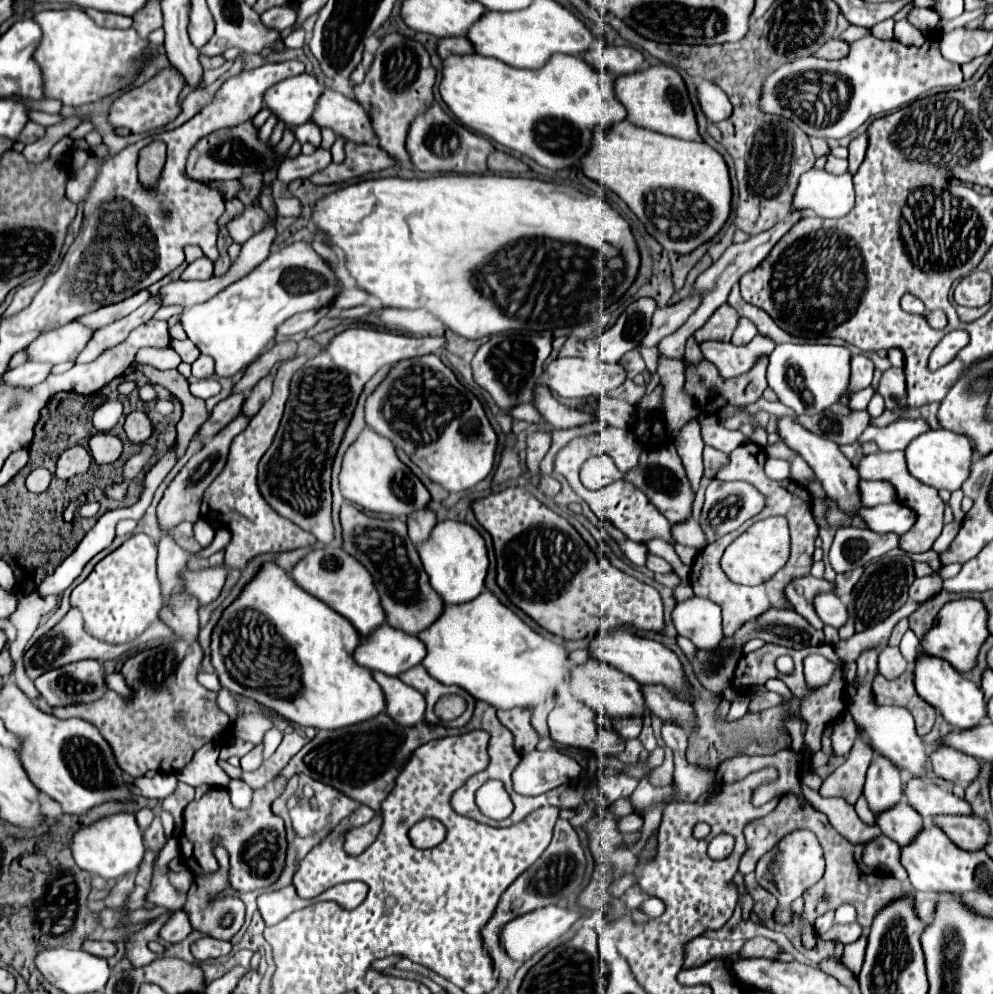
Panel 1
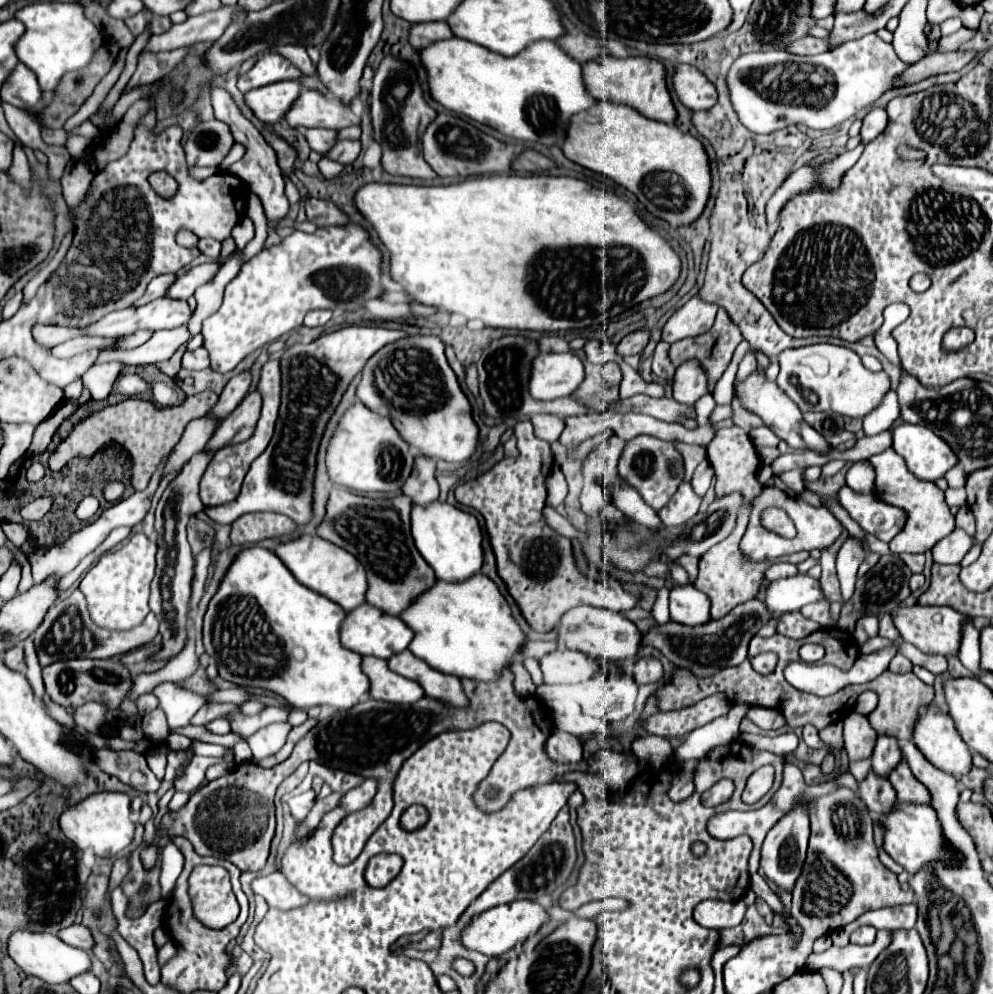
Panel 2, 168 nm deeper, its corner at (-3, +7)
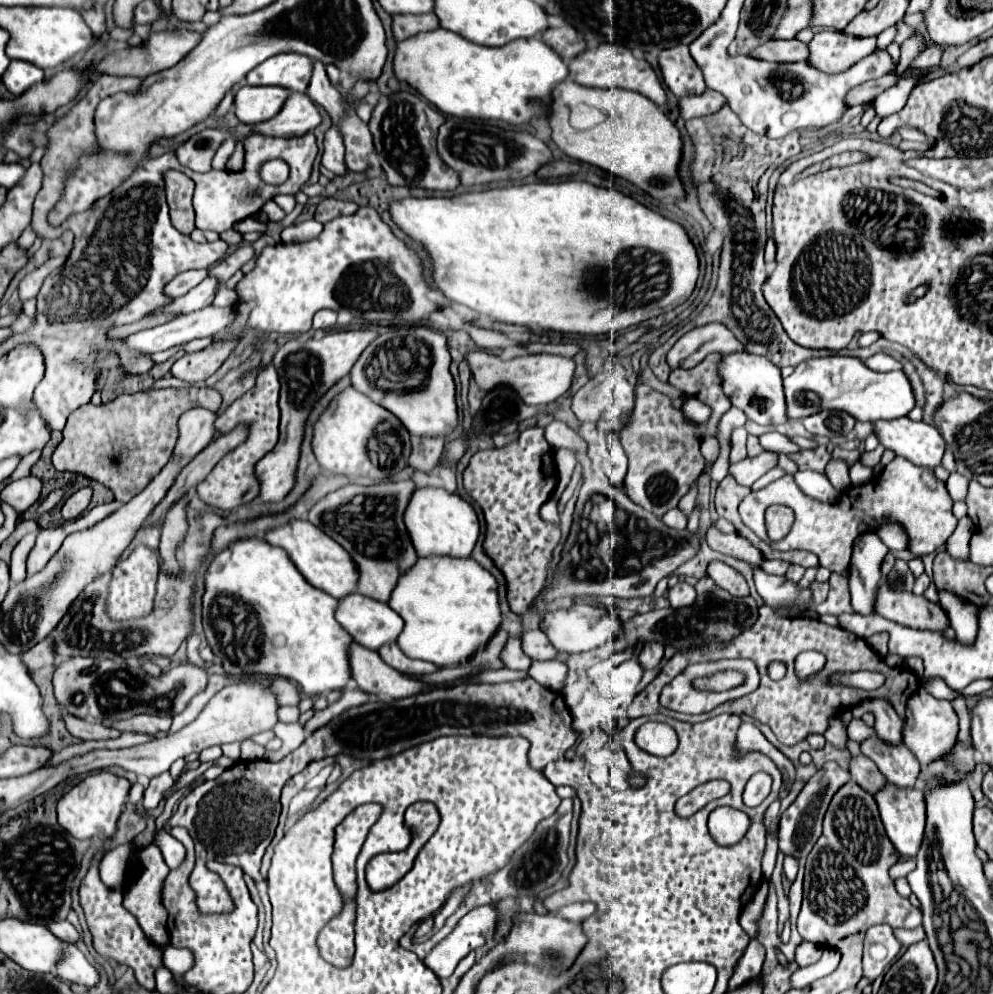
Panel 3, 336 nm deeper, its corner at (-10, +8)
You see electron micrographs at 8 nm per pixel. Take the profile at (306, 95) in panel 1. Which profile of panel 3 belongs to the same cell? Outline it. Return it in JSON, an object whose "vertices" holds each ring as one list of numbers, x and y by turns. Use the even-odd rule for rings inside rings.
{"vertices":[[241,86,235,92,235,116,245,124,257,124,273,118,289,92,277,86]]}

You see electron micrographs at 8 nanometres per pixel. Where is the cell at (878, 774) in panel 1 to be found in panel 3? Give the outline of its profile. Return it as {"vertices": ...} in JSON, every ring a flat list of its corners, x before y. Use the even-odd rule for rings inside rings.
{"vertices":[[863,700,853,708,855,718,861,718,861,714,871,712,875,716,875,732,881,740,887,740,889,744,901,744,901,732,903,732,903,720,895,712,893,704,889,700]]}

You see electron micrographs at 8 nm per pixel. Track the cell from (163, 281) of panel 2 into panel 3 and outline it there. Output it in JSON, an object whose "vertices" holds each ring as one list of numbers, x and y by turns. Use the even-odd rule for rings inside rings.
{"vertices":[[187,270,187,272,181,272,175,276,175,280,171,280,167,286,165,286,165,294,171,296,171,298,177,298,177,296,183,296,187,294,191,288,195,288,199,282,203,282,207,278,207,270]]}

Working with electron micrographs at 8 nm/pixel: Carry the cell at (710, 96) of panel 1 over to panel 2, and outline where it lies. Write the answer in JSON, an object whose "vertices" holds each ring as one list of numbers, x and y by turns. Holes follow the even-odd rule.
{"vertices":[[690,65,676,67,674,89,680,101,692,111,704,111,718,103,718,91,712,81]]}

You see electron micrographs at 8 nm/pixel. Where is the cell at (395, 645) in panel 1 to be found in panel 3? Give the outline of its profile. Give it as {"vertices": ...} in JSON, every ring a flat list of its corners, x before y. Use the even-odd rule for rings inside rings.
{"vertices":[[357,592,339,600,335,618,355,642,371,650,395,642,403,628,403,620,395,610]]}

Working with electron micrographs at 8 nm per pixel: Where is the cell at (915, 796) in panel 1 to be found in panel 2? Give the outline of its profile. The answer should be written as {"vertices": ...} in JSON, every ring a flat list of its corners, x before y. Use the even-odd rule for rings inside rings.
{"vertices":[[902,761,888,777,888,781,894,785,898,793,900,803,918,803,918,805,930,805,932,795,930,791,912,775,906,761]]}

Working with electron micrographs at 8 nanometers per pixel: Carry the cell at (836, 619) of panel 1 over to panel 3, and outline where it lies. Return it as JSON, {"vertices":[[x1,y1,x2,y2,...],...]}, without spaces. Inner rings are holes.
{"vertices":[[753,566,753,580,755,580,755,588,757,588,759,596,765,600,765,604,769,604,781,616,789,616,787,610,793,604,805,606,805,602,811,596,809,588,801,590,795,582,789,582,785,576,765,574,759,566]]}

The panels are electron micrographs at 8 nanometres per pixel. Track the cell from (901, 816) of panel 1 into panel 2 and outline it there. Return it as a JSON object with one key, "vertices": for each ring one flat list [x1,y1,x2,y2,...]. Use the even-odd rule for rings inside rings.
{"vertices":[[872,771,868,777,860,783,860,797,868,805,868,809,876,815,888,815,896,809,898,799,892,783,884,777,874,775]]}

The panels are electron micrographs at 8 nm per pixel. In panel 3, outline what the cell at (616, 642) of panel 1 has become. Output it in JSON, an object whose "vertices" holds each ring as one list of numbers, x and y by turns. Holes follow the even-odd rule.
{"vertices":[[575,604,571,608,561,608,561,610,551,610,541,616,539,628,547,634,549,642,559,650,559,652,585,652,593,650,599,644,605,644,609,638,615,638,621,634,621,620,617,616,611,616,603,606,587,606,587,604]]}

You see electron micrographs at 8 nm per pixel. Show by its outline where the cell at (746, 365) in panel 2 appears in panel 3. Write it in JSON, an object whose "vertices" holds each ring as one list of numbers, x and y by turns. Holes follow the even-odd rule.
{"vertices":[[709,324,681,336,675,342,675,346,669,350,667,364,671,370,677,370,677,368,689,370,689,368,695,368,707,354,713,354,713,352,729,354,729,352,741,352,741,350,743,348,739,340,725,326]]}

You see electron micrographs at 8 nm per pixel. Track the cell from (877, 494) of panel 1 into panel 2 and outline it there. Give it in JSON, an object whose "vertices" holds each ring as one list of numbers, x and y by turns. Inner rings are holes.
{"vertices":[[868,461,854,463,846,473,846,485,862,495,874,493,874,469]]}

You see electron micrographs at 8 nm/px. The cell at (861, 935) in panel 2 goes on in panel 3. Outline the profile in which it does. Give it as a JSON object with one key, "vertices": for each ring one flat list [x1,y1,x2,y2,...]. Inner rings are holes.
{"vertices":[[875,924,867,930,863,948,863,972,867,978,877,978,897,958,901,942,895,938,889,924]]}

